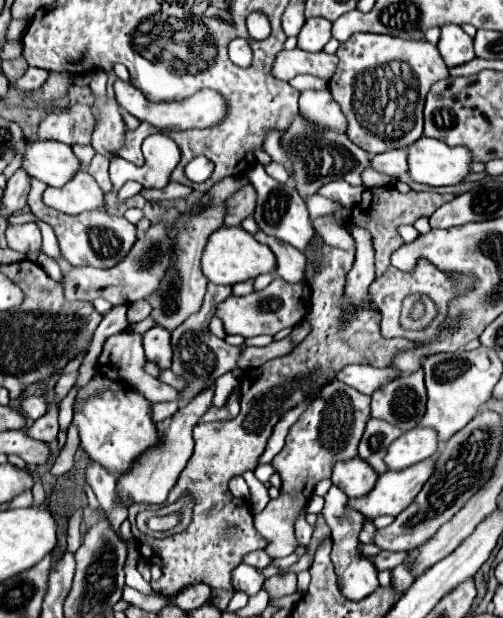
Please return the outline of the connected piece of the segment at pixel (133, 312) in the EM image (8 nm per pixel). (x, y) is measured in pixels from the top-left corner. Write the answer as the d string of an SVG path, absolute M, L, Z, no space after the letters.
M138 300L134 304L128 304L128 322L136 324L136 322L144 320L146 316L150 316L150 312L152 312L152 308L146 300Z

